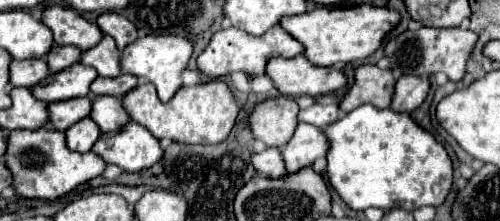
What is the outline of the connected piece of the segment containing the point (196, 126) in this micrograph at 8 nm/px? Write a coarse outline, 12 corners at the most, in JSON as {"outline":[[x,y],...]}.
{"outline":[[224,81],[182,87],[168,103],[152,83],[124,95],[156,139],[222,143],[240,105]]}

